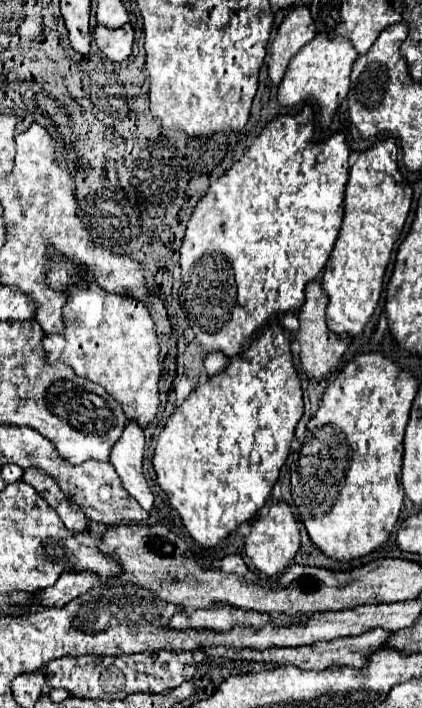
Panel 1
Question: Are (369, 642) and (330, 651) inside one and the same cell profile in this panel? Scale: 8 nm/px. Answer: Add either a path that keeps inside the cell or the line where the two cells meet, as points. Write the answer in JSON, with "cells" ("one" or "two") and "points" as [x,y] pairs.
{"cells":"one","points":[[332,647]]}

